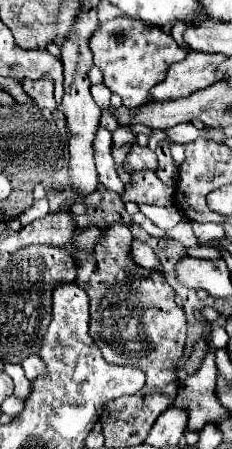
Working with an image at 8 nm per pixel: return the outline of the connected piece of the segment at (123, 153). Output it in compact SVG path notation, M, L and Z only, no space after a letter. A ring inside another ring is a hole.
M112 148L112 158L114 158L118 174L124 172L124 160L126 160L128 152L130 152L130 148Z

